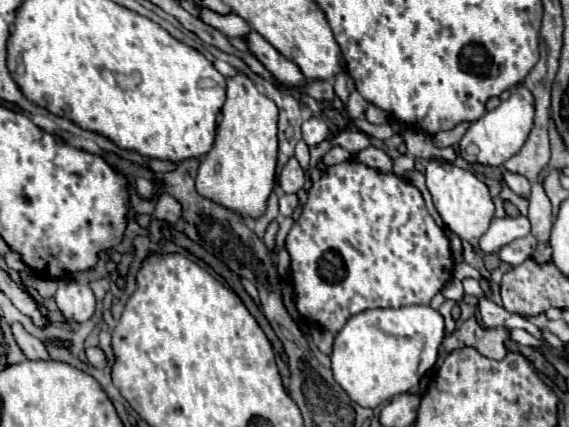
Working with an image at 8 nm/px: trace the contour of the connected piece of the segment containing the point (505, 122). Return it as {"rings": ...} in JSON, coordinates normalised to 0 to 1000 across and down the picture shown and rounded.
{"rings":[[[907,201],[893,234],[875,253],[854,262],[840,286],[833,286],[808,328],[808,365],[826,384],[882,389],[893,370],[914,356],[921,328],[928,323],[938,286],[938,225],[924,201]]]}

